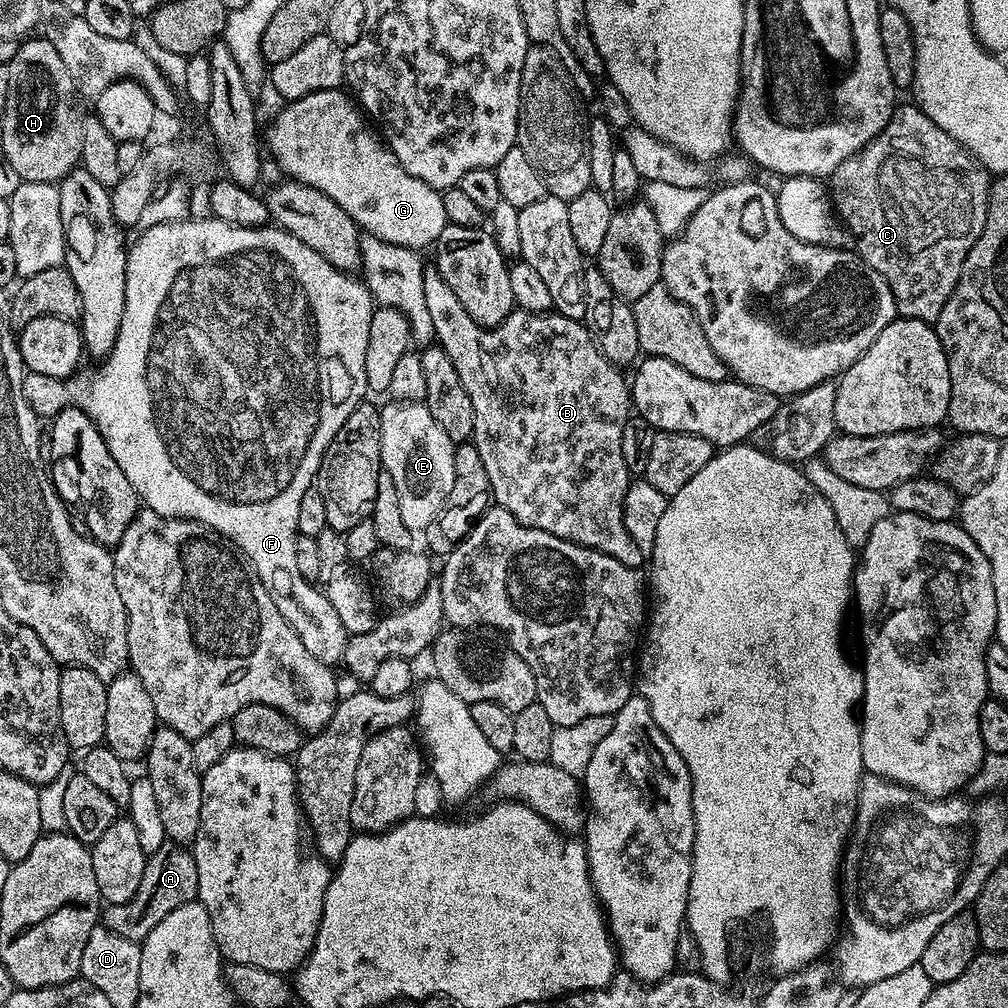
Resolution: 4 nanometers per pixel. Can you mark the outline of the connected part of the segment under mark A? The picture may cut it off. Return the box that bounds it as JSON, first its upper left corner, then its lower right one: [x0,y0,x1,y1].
[103,842,198,942]

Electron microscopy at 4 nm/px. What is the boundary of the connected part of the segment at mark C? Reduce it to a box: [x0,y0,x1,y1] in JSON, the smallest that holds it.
[830,125,990,322]

